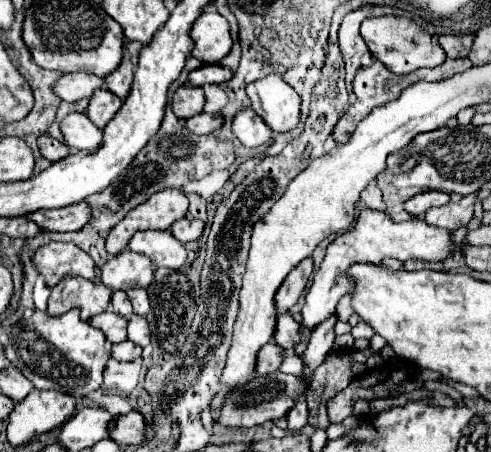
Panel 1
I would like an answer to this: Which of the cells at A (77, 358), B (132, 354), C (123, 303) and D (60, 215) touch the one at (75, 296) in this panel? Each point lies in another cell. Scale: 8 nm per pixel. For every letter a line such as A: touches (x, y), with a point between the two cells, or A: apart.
A: touches (66, 312)
B: apart
C: touches (110, 300)
D: apart

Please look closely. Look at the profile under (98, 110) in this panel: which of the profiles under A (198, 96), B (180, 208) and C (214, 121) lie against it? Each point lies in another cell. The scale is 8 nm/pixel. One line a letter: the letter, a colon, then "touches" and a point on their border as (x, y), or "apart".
A: apart
B: apart
C: apart

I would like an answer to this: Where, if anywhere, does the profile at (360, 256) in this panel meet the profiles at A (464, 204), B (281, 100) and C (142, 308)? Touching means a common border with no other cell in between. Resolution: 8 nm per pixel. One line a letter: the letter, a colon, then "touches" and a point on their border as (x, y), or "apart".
A: touches (437, 225)
B: apart
C: apart

